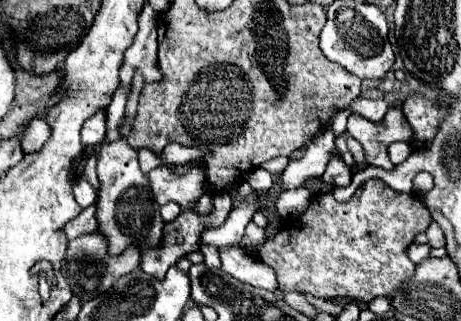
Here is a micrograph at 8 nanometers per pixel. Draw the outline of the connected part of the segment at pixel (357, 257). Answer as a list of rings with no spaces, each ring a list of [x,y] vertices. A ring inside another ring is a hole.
[[[372,178],[344,204],[336,202],[332,194],[314,198],[298,220],[292,220],[290,226],[258,248],[258,258],[276,270],[284,292],[296,290],[324,300],[340,296],[370,302],[376,296],[394,294],[414,274],[406,248],[430,222],[432,216],[420,196],[396,192],[382,180]]]

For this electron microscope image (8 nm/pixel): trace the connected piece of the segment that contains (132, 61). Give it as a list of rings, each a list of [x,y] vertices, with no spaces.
[[[144,4],[144,10],[138,18],[138,34],[134,38],[134,44],[124,54],[124,62],[120,68],[121,84],[126,84],[136,69],[141,71],[145,82],[160,82],[163,79],[156,60],[156,20],[156,12],[150,8],[150,4]]]

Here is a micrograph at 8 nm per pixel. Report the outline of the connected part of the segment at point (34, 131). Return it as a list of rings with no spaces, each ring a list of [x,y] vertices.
[[[32,118],[28,122],[28,126],[24,128],[24,134],[22,134],[22,148],[24,152],[38,152],[46,140],[50,138],[52,130],[48,128],[48,122],[44,118]]]

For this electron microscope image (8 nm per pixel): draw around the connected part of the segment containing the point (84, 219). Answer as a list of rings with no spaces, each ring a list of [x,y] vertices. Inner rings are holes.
[[[96,204],[84,208],[74,220],[70,220],[64,228],[68,240],[76,238],[76,236],[82,236],[82,234],[88,234],[88,232],[94,232],[96,230]]]

